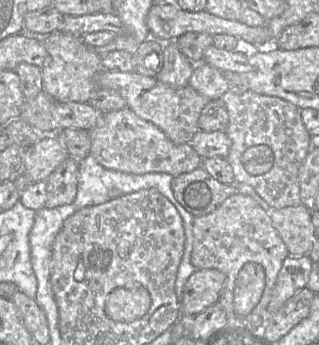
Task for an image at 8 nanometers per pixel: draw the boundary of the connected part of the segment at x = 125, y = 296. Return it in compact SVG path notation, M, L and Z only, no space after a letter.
M139 283L131 289L116 288L106 299L105 313L116 322L133 322L142 318L151 305L149 292Z

